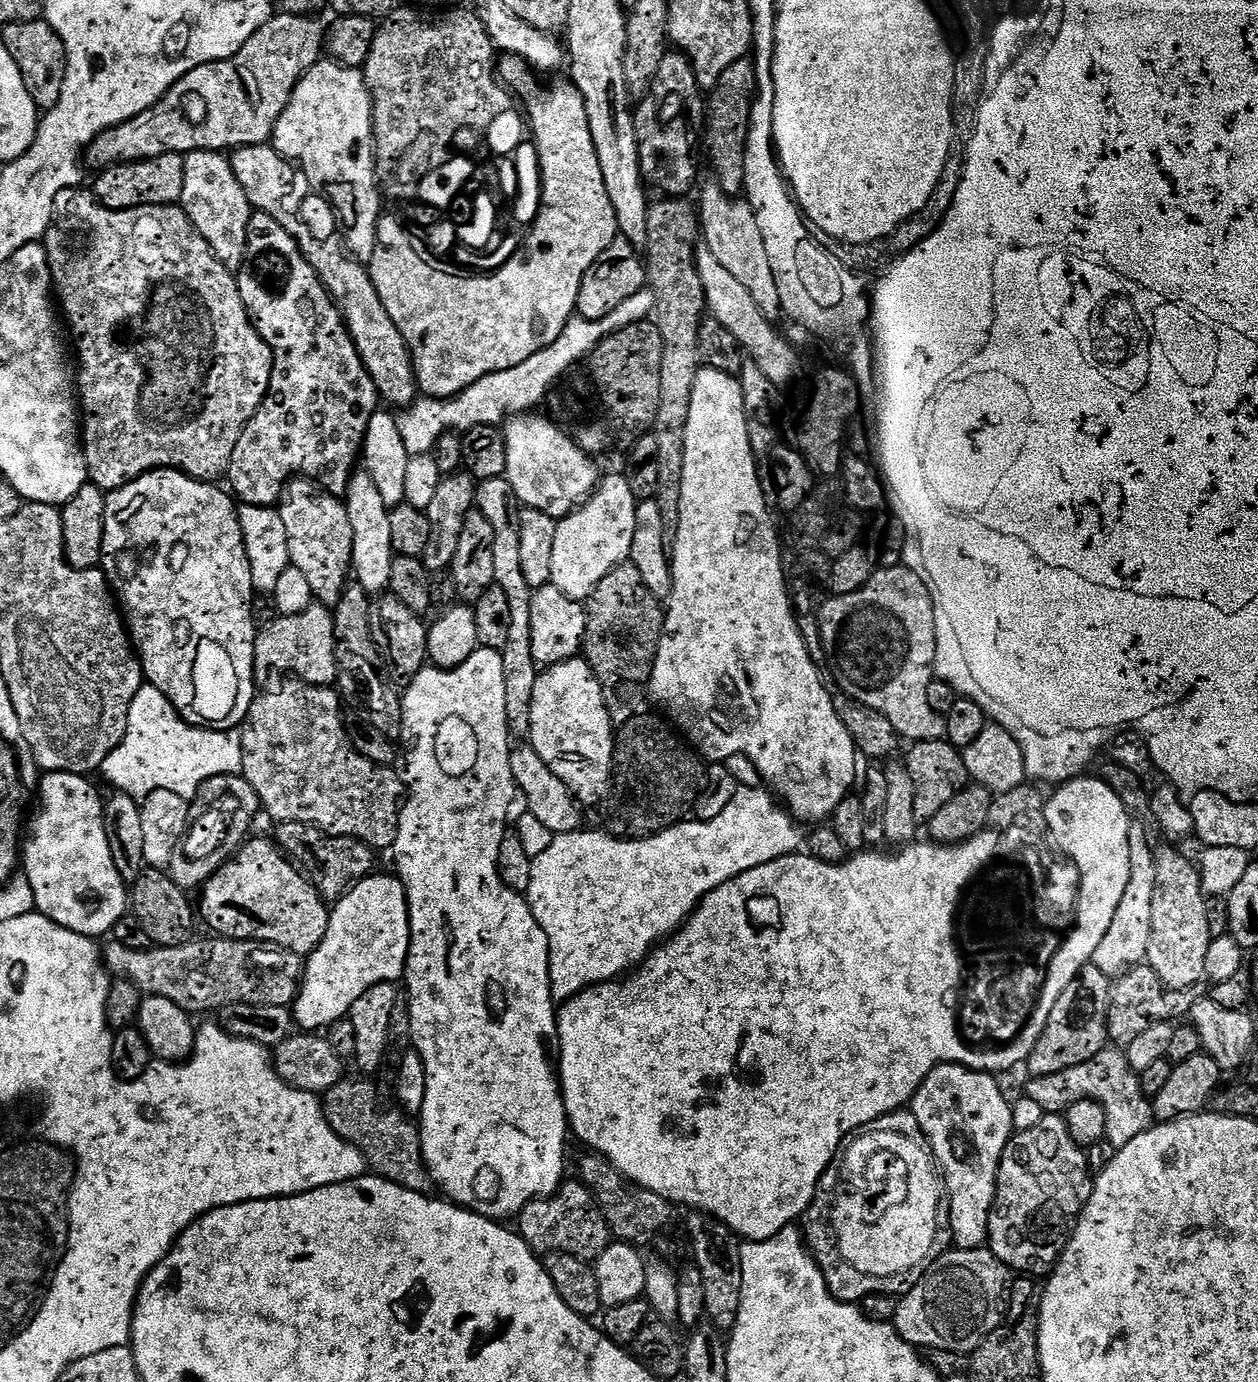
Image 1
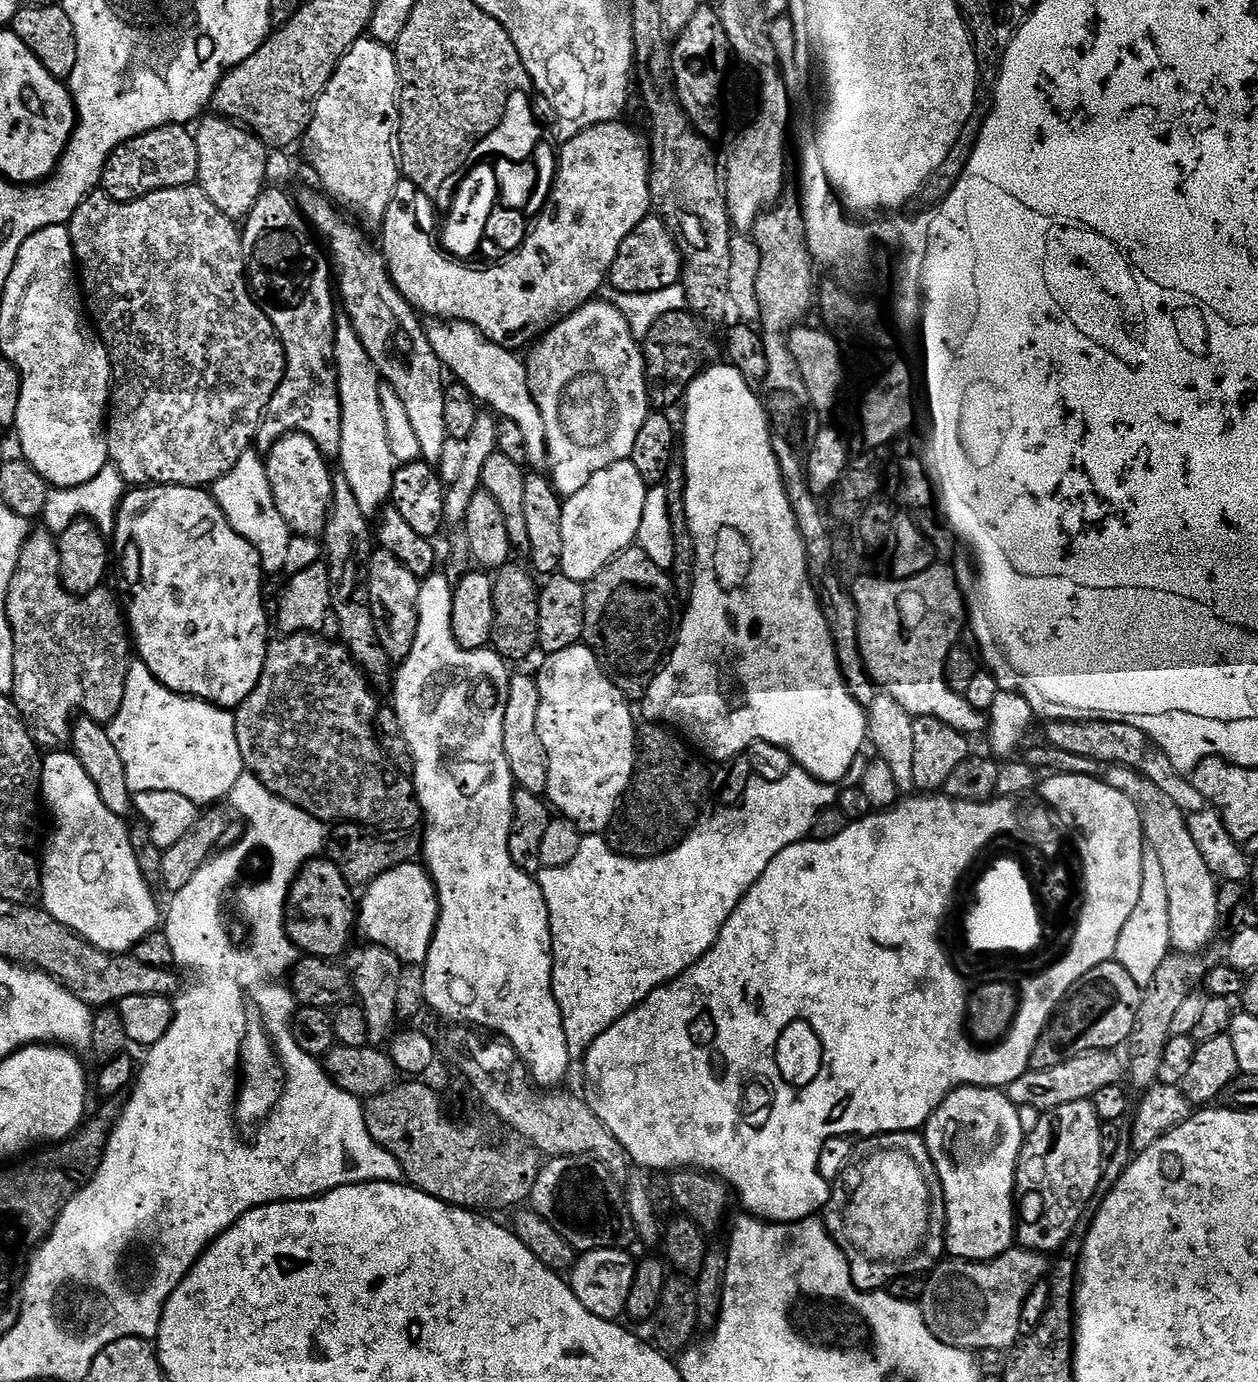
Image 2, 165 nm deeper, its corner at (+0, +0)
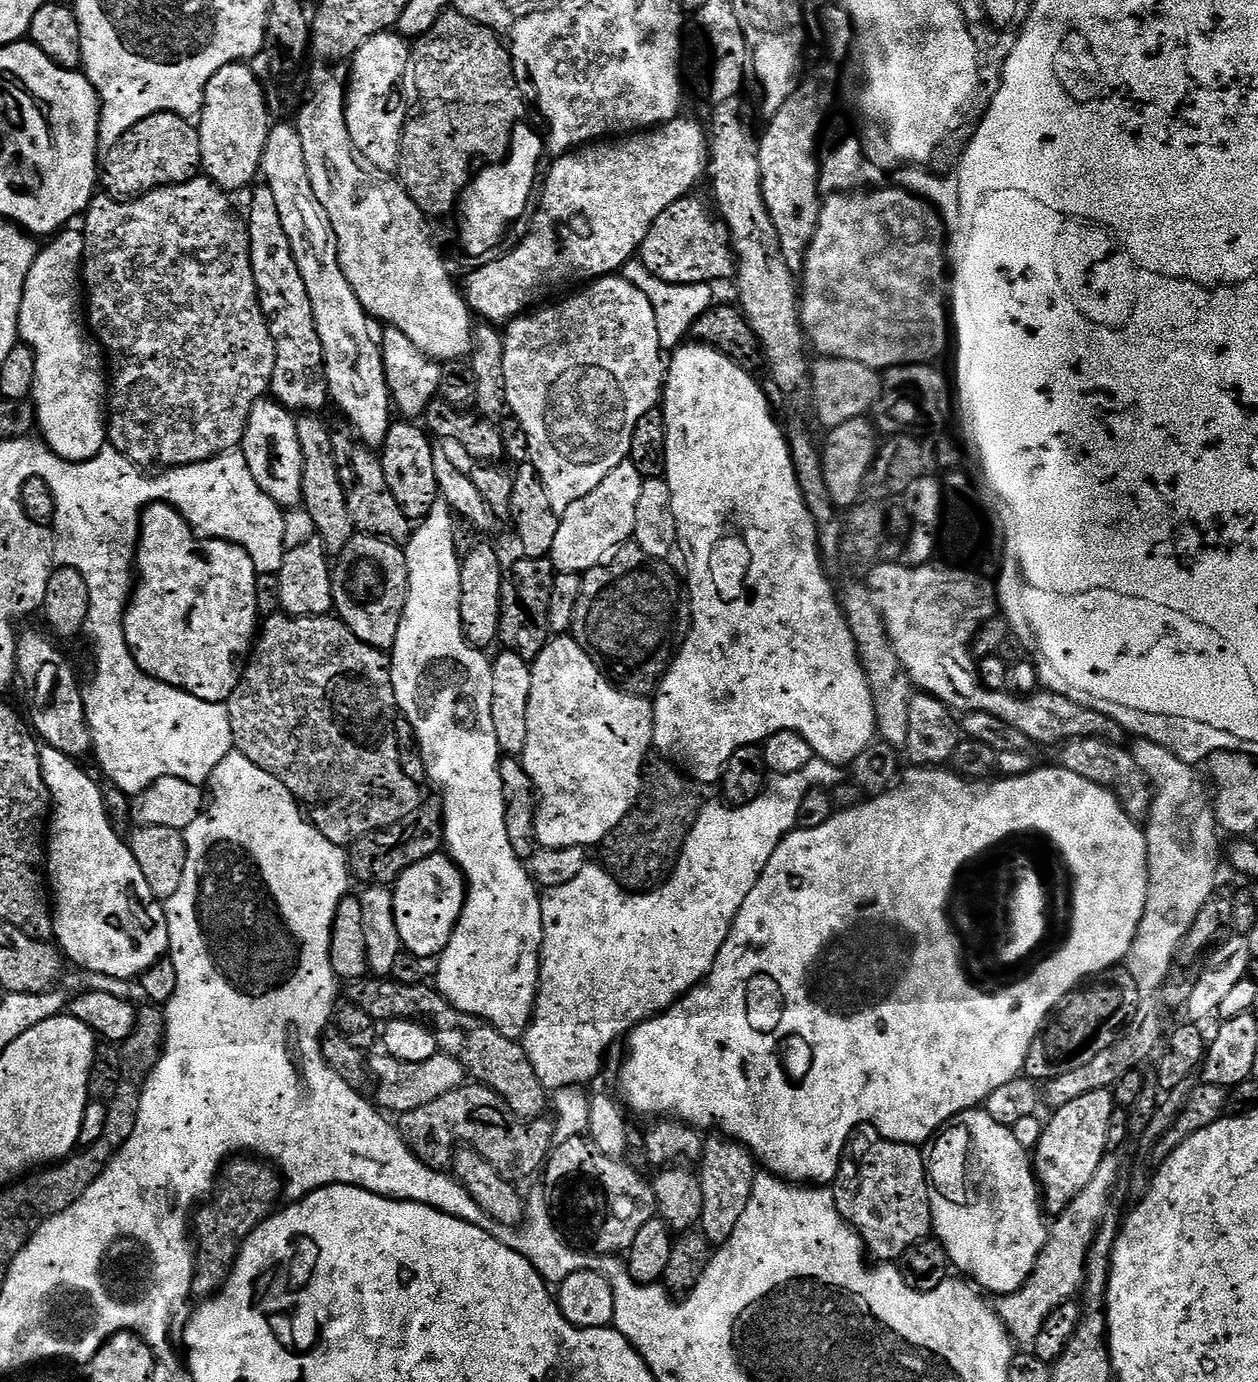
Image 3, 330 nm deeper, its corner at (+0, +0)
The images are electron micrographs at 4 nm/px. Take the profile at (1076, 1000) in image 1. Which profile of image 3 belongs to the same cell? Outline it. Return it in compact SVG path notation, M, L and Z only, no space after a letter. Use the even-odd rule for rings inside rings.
M1113 966L1107 972L1077 984L1052 1007L1052 1013L1038 1030L1026 1054L1023 1075L1033 1082L1047 1082L1062 1074L1070 1074L1070 1070L1078 1070L1078 1066L1086 1066L1086 1062L1092 1061L1097 1054L1102 1054L1102 1050L1114 1046L1121 1032L1132 1021L1132 1015L1136 1013L1136 1007L1140 1005L1141 999L1142 993L1136 989L1134 978L1120 966Z

